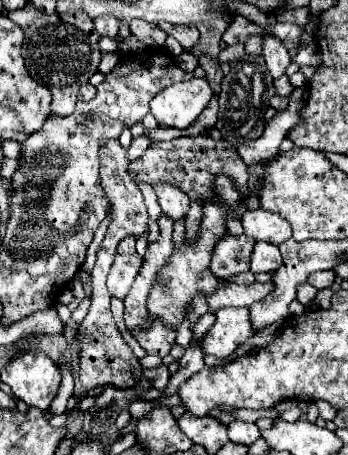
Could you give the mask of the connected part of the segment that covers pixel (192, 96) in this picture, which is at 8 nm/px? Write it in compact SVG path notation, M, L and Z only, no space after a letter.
M206 78L178 82L152 98L150 112L162 126L188 128L208 106L212 94L214 92Z

